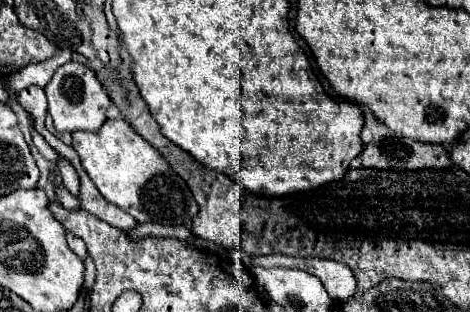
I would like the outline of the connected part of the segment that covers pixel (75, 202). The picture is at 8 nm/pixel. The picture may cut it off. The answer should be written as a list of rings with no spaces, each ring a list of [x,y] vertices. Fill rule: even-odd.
[[[58,188],[57,196],[61,205],[68,209],[74,210],[75,208],[81,208],[78,198],[75,198],[66,188]]]

